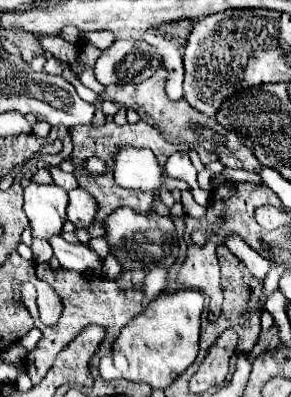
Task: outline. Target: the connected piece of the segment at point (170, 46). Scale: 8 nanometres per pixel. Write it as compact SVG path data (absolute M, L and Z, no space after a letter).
M151 29L144 33L143 39L155 47L157 57L163 69L167 71L167 81L165 81L167 97L171 97L171 101L179 101L183 97L183 87L181 87L183 85L183 57L179 53L179 47L173 41L155 34Z

